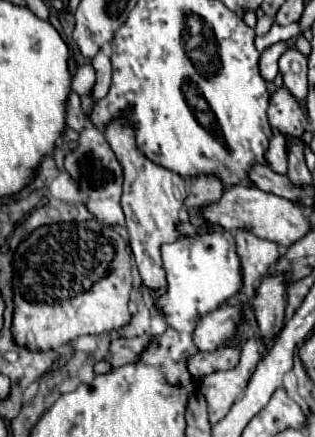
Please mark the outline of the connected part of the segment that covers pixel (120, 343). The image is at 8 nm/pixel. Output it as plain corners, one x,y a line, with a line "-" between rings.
147,336
133,338
133,340
113,340
111,342
111,364
125,366
125,364
135,364
139,362
139,356
151,346
151,340

